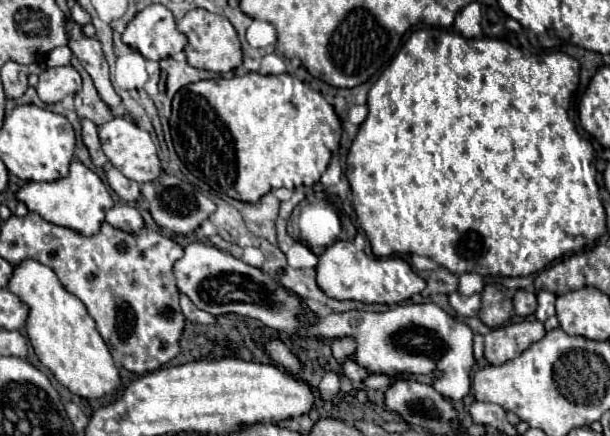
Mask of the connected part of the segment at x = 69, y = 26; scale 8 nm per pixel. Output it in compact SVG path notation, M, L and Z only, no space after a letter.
M68 18L64 22L64 30L68 34L68 46L70 50L78 56L80 64L86 68L86 72L92 76L94 86L100 94L100 98L108 104L114 106L120 102L120 96L114 92L112 82L110 82L110 74L108 74L108 62L102 54L102 46L96 38L84 36L82 32L82 24L76 24L72 18Z

